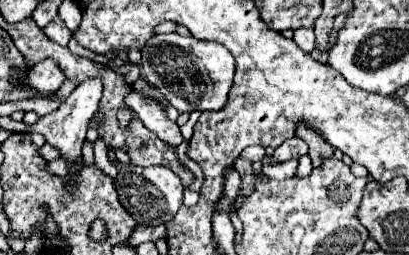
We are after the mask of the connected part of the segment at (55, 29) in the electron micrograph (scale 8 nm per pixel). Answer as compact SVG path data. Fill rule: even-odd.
M55 18L51 24L47 24L45 26L45 30L43 30L53 42L57 42L57 44L61 44L61 46L67 46L67 42L71 40L72 33L59 18Z

